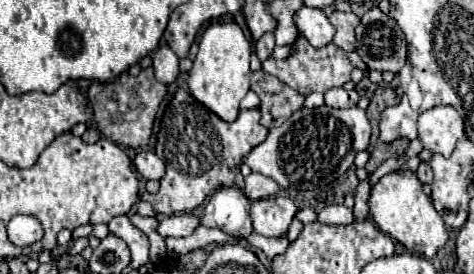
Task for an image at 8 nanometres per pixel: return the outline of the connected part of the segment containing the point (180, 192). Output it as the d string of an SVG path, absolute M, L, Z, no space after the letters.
M177 89L163 113L155 145L155 153L167 165L167 173L159 181L161 187L151 199L155 213L173 215L193 211L213 191L221 187L231 187L241 161L255 145L263 143L267 137L267 129L261 125L259 119L259 109L241 109L239 117L233 123L225 123L205 105L195 101L189 91Z

